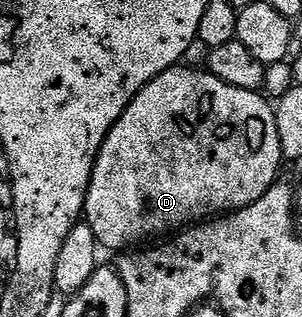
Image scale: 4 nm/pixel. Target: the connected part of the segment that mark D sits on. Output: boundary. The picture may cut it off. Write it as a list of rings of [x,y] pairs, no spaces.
[[[177,65],[171,67],[169,71],[163,71],[161,75],[154,77],[154,81],[150,81],[138,92],[134,101],[130,101],[130,105],[122,113],[122,117],[118,117],[118,121],[110,129],[110,133],[98,153],[96,164],[92,170],[92,180],[88,186],[88,196],[84,202],[83,218],[90,225],[90,229],[94,229],[94,237],[103,250],[105,247],[108,251],[120,253],[133,245],[143,244],[140,242],[150,238],[151,235],[165,234],[164,236],[167,236],[169,233],[179,232],[197,221],[204,221],[209,217],[219,216],[221,213],[239,211],[240,208],[248,207],[254,201],[258,201],[258,197],[265,195],[272,188],[272,184],[277,182],[279,175],[276,174],[280,171],[282,156],[273,104],[260,91],[238,89],[234,85],[226,85],[226,81],[222,81],[218,77],[209,75],[207,70],[195,71],[192,67],[184,66]]]

